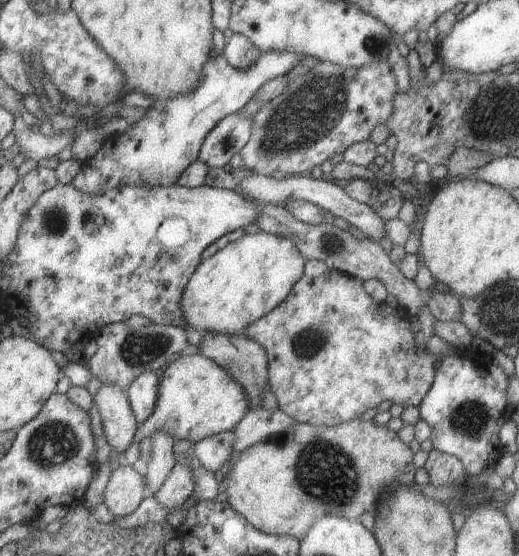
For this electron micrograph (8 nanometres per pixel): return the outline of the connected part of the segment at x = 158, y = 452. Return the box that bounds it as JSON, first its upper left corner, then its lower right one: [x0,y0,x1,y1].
[146,431,177,494]

